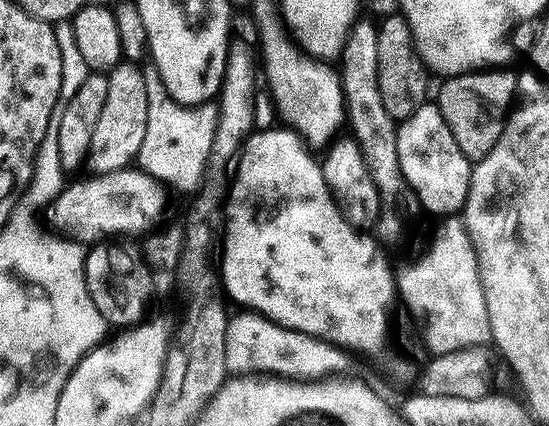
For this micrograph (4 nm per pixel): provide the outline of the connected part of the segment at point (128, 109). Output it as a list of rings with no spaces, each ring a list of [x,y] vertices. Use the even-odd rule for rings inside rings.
[[[120,62],[107,73],[108,80],[106,76],[102,88],[102,110],[96,115],[92,131],[90,161],[93,173],[117,172],[120,168],[127,168],[135,161],[132,159],[139,154],[140,147],[145,147],[148,138],[148,80],[136,68],[139,67],[135,63]]]

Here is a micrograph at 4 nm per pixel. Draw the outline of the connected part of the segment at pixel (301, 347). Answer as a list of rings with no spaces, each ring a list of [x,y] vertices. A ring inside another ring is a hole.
[[[240,310],[240,313],[229,315],[226,326],[226,354],[224,363],[238,370],[248,370],[253,364],[256,370],[271,370],[276,374],[291,374],[296,378],[316,378],[327,368],[332,368],[342,356],[341,349],[326,340],[308,336],[305,332],[295,332],[285,328],[271,317],[256,310]]]

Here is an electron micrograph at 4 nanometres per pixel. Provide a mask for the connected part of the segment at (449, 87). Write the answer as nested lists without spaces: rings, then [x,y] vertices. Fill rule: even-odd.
[[[481,70],[447,77],[441,83],[444,85],[440,93],[434,96],[436,107],[442,118],[446,118],[446,126],[450,126],[450,134],[454,134],[454,142],[458,142],[458,150],[462,150],[462,154],[466,154],[470,161],[486,158],[486,154],[494,150],[513,107],[518,92],[518,76],[515,71],[504,71],[508,70]]]

